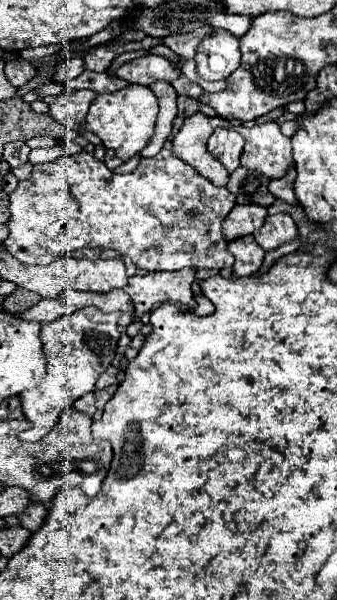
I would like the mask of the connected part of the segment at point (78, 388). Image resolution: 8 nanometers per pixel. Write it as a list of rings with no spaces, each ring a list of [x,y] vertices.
[[[88,306],[54,322],[42,324],[40,338],[44,344],[48,368],[38,388],[22,394],[22,408],[26,420],[32,422],[32,428],[24,430],[18,438],[30,442],[42,440],[56,426],[60,413],[66,406],[72,406],[80,396],[94,392],[94,384],[98,376],[110,366],[118,344],[118,318],[120,314],[106,314],[94,306]]]

